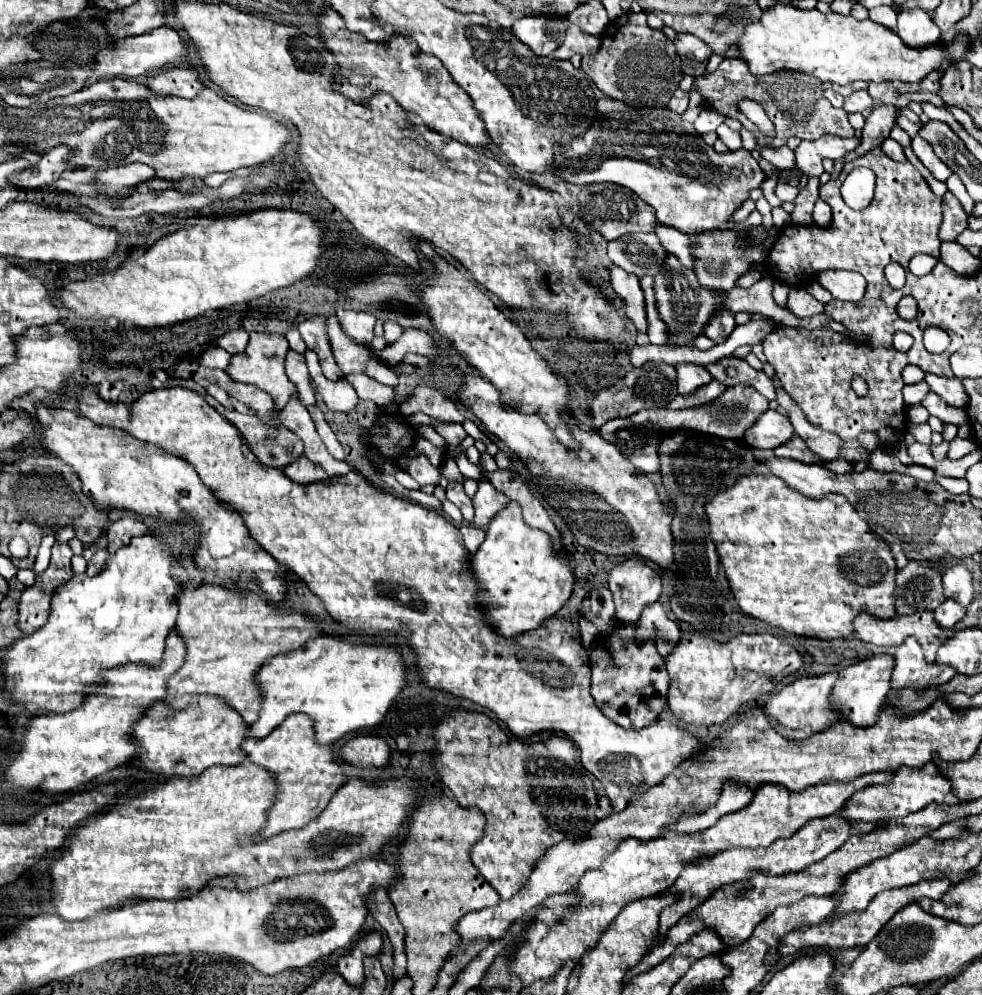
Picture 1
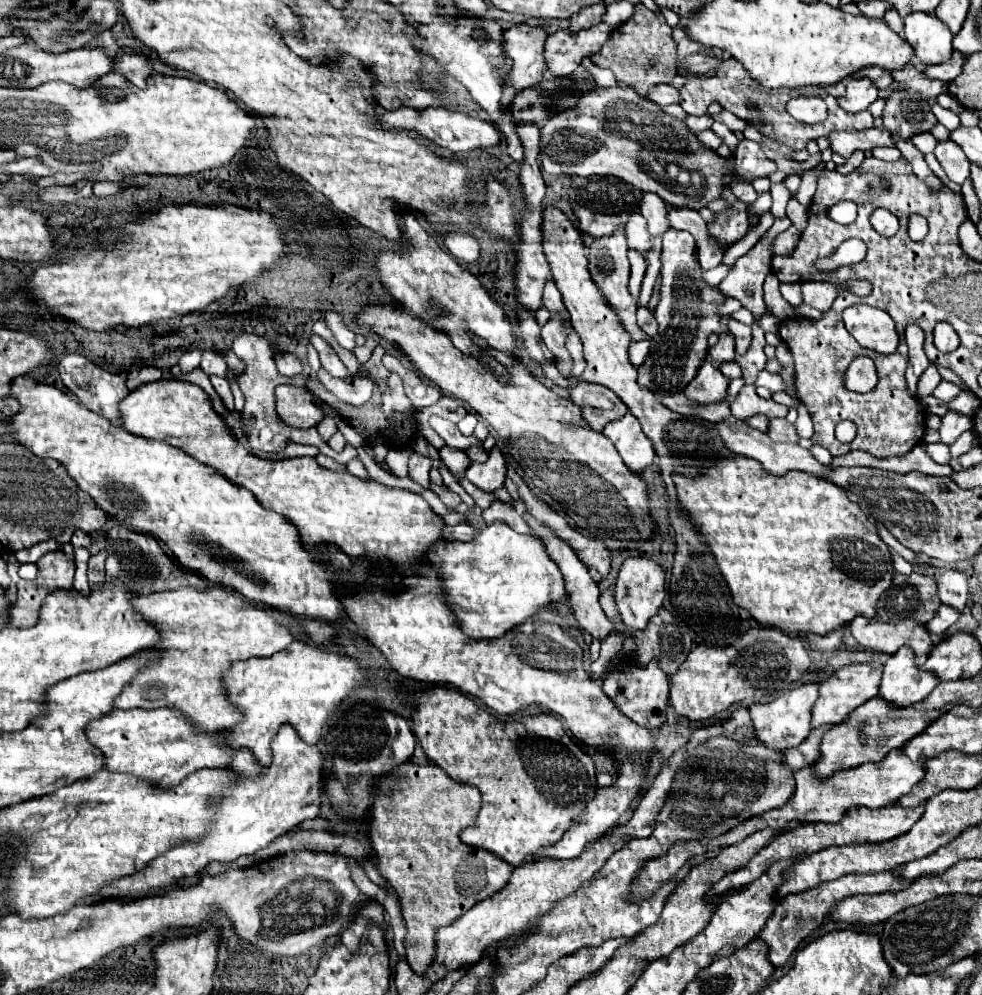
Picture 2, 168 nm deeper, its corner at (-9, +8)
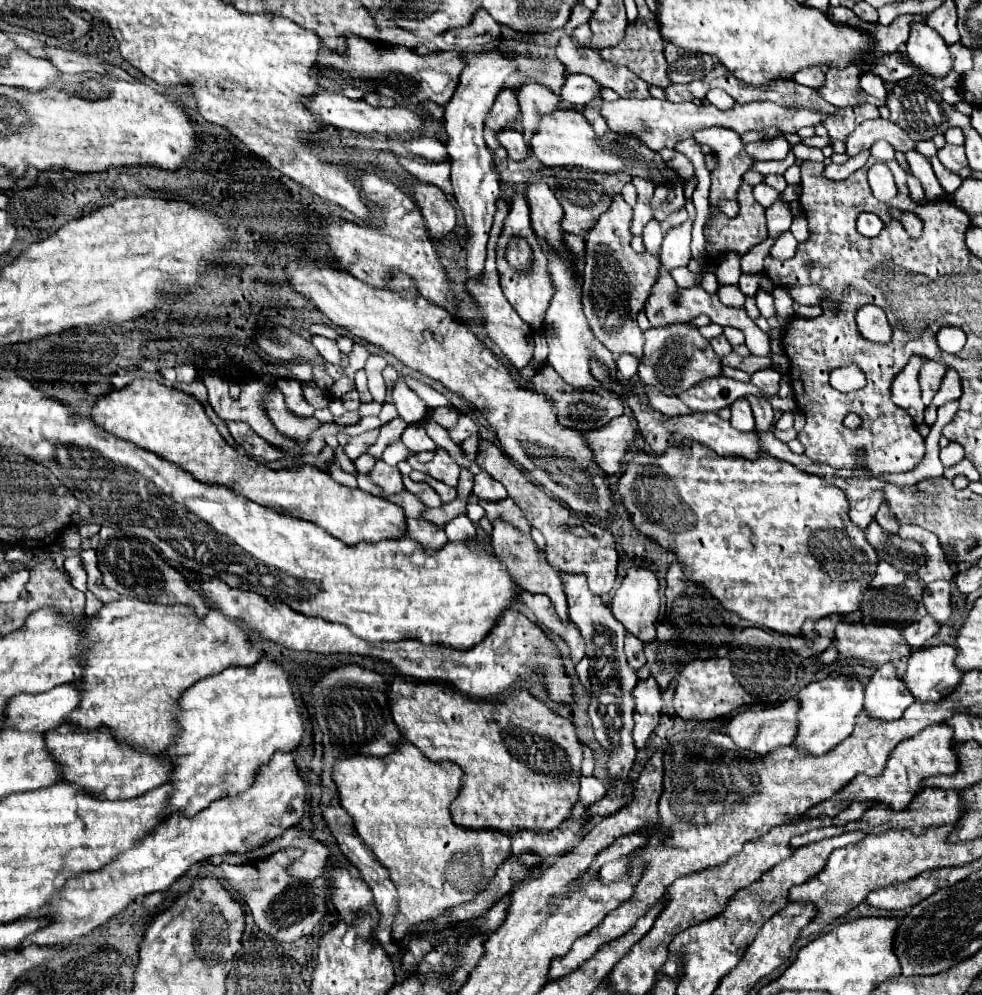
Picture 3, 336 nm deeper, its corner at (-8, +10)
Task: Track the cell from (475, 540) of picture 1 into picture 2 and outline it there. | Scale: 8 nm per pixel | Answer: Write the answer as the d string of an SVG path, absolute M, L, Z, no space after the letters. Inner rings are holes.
M458 523L454 527L446 527L444 537L448 541L472 541L476 535L476 527L472 527L470 523Z

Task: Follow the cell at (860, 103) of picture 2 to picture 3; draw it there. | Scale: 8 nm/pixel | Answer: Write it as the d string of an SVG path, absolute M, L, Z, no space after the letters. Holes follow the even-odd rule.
M851 63L843 69L829 67L825 73L825 83L817 91L825 101L829 101L835 107L857 105L857 101L853 101L855 93L861 91L857 63Z

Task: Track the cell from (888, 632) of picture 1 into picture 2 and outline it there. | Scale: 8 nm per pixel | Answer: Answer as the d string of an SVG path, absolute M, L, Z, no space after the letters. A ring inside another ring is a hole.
M860 615L850 623L850 631L860 645L882 653L896 653L902 645L910 645L920 667L934 647L932 635L926 625L914 619L892 619L884 623L880 619L870 621Z

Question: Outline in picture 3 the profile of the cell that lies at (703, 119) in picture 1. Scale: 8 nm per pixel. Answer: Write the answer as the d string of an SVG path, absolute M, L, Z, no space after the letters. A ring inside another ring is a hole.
M711 89L706 94L706 100L719 109L727 110L735 104L733 98L721 89Z

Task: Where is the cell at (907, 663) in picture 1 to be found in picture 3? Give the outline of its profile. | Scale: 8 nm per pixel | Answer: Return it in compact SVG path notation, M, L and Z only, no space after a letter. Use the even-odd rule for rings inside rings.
M881 665L867 683L863 711L873 719L895 721L911 703L913 697L909 697L905 683L895 675L895 669L891 665Z

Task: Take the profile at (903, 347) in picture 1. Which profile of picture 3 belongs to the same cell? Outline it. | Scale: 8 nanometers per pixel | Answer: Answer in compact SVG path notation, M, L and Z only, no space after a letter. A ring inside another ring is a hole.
M913 355L909 365L895 377L893 381L893 389L891 389L891 401L905 409L915 423L923 423L923 411L925 411L925 405L921 401L921 391L919 391L919 383L917 383L917 377L919 377L919 367L921 367L921 357Z

